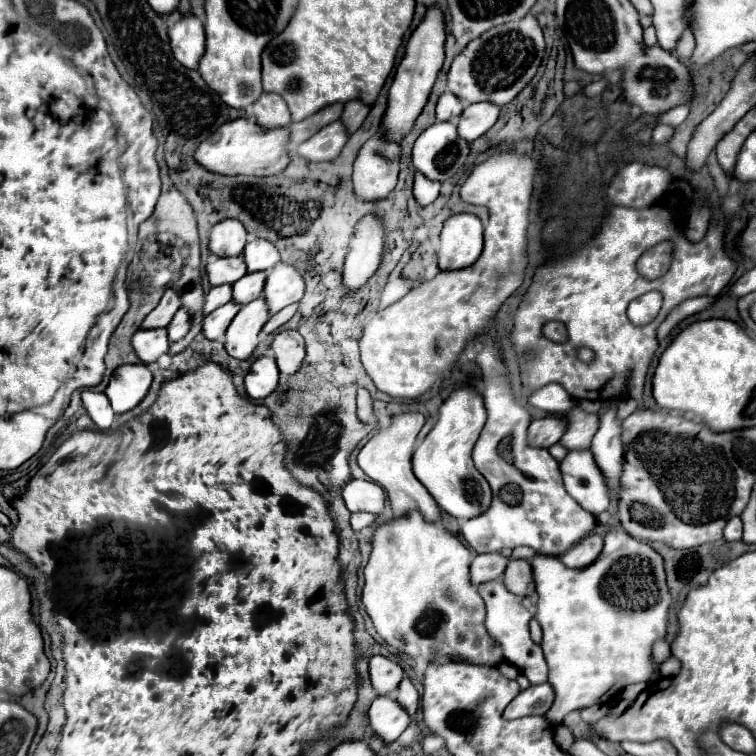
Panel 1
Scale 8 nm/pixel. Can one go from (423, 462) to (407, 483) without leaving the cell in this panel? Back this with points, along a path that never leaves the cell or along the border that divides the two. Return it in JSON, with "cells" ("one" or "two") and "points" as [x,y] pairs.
{"cells":"two","points":[[418,442],[412,457],[414,473],[420,480],[420,483],[432,494],[441,510]]}

